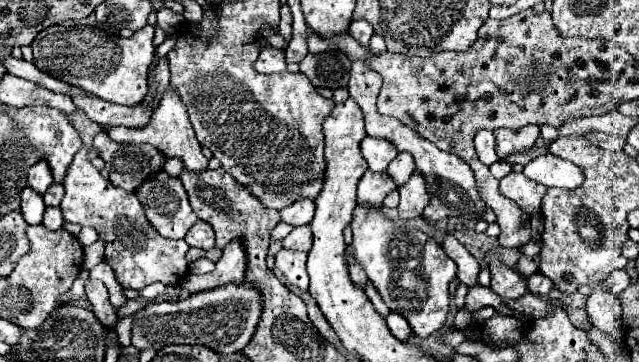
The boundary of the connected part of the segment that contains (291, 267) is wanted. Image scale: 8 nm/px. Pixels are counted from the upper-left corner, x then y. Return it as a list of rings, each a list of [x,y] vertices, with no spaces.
[[[280,249],[276,253],[276,269],[286,277],[288,283],[300,289],[308,289],[308,273],[306,273],[306,253]]]

